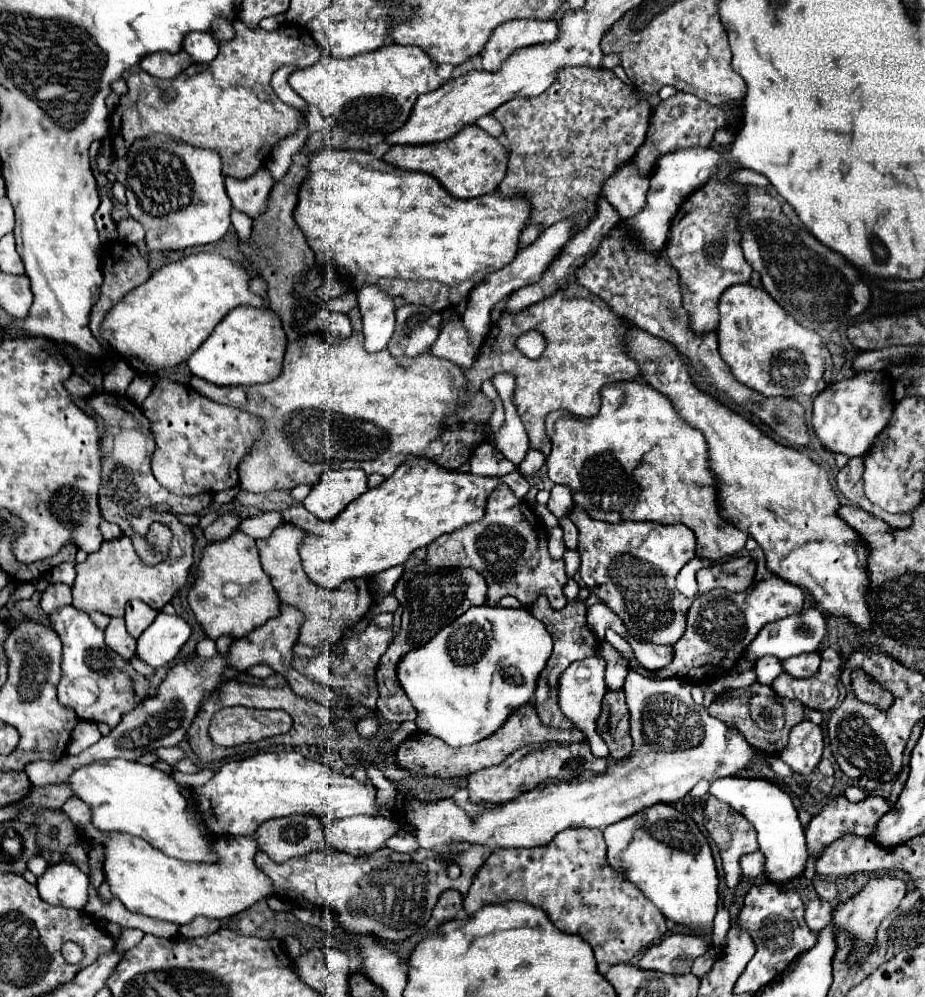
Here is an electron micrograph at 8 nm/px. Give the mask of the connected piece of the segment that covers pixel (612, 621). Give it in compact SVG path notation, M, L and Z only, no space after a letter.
M597 602L587 608L587 626L599 640L603 640L607 628L613 628L617 634L625 634L623 622L617 618L617 614L613 618L613 610L609 610L609 606L605 606L603 602Z

